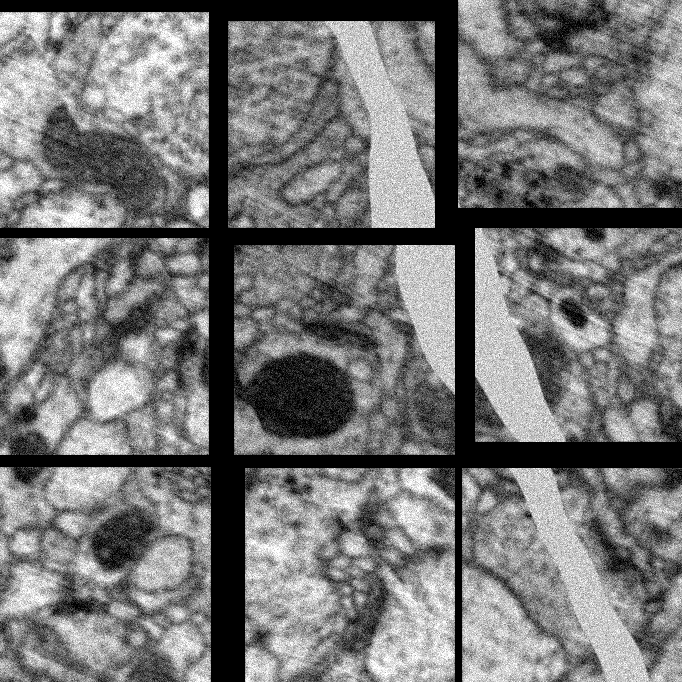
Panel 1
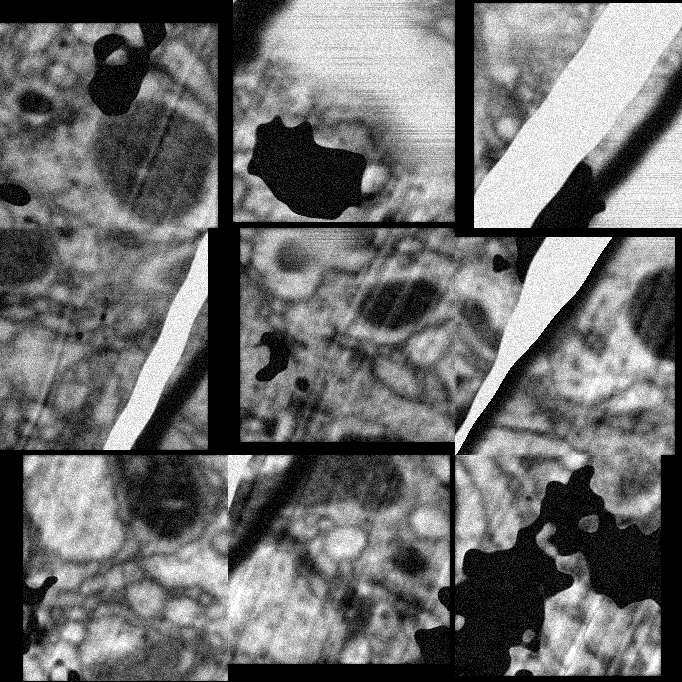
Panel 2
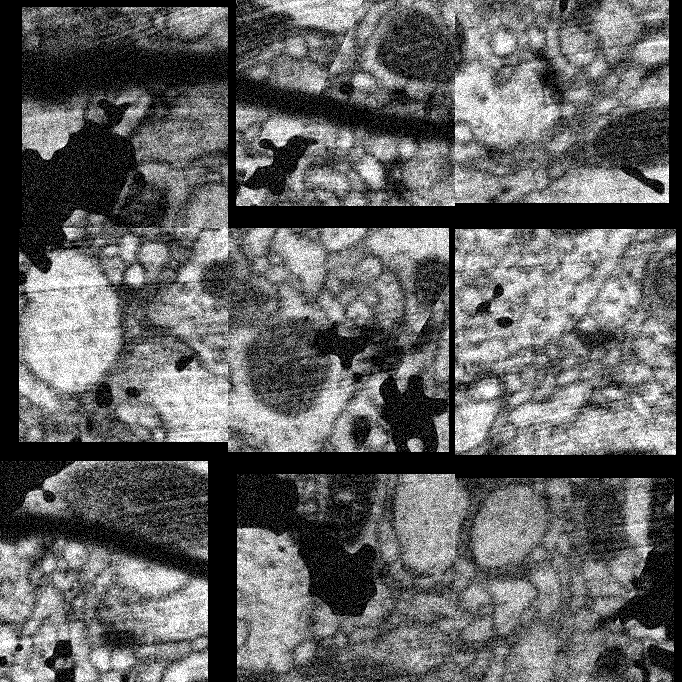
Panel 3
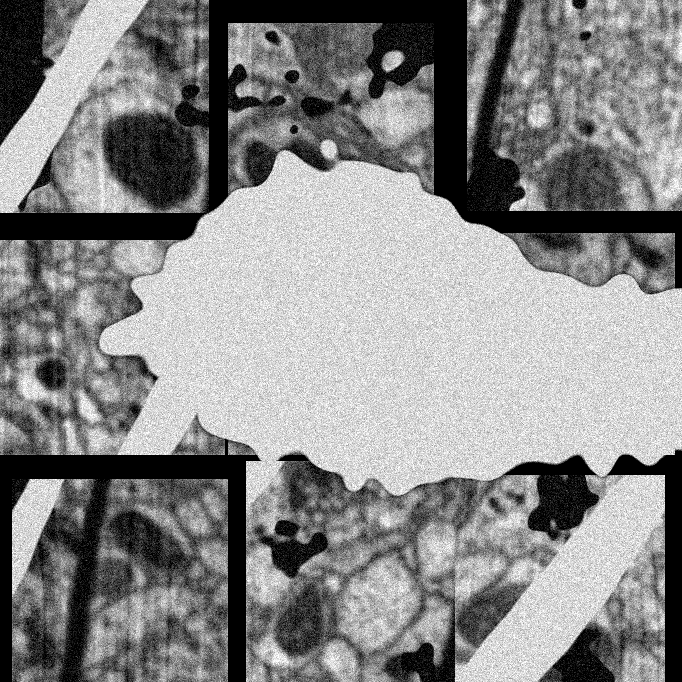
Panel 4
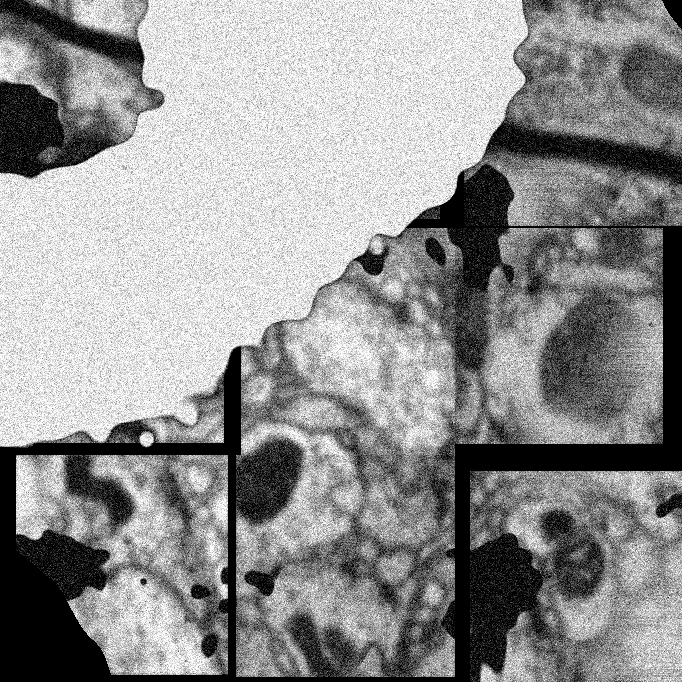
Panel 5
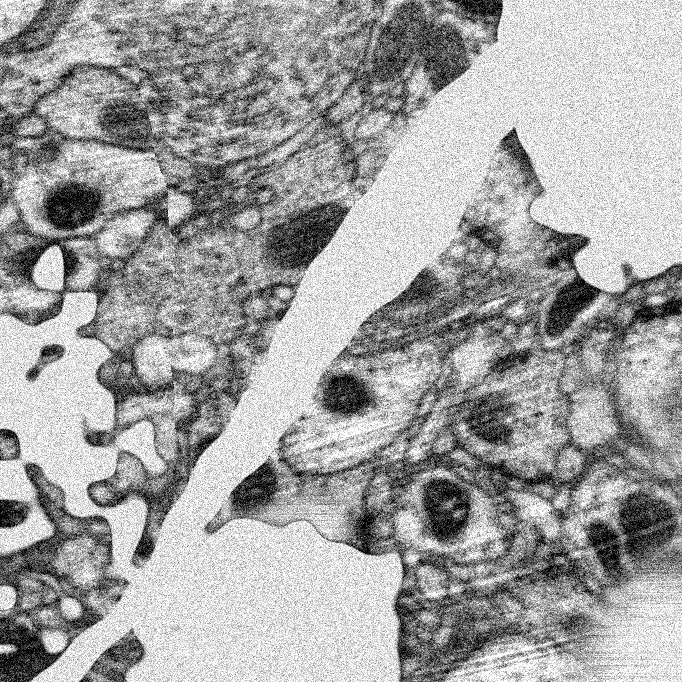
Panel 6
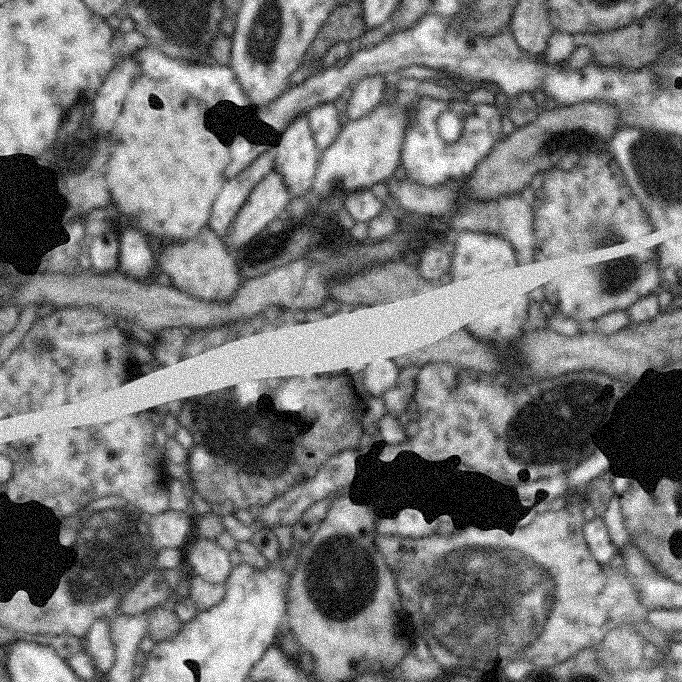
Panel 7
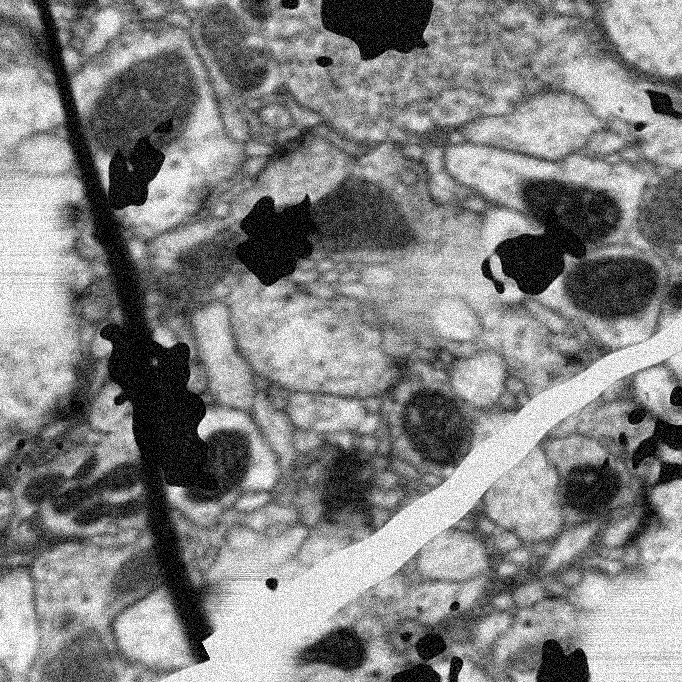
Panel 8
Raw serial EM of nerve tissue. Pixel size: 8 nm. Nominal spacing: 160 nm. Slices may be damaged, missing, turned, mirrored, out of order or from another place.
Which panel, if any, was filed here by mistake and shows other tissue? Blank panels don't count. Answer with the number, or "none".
7

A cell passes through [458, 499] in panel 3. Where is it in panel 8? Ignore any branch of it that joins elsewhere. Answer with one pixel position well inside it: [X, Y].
[520, 493]

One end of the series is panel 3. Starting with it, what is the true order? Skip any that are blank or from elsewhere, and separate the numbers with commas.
3, 2, 5, 8, 6, 4, 1

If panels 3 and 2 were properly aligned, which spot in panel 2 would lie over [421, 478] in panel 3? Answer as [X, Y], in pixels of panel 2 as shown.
[84, 487]

